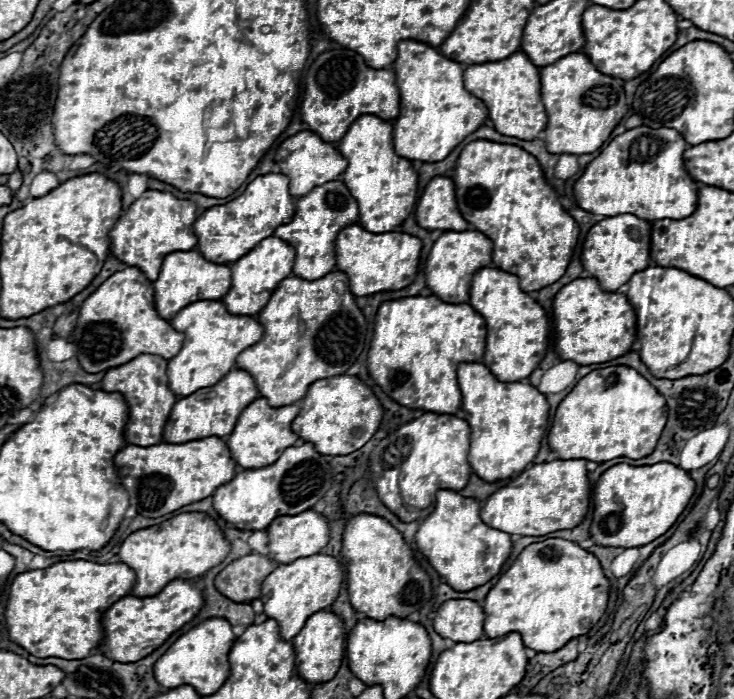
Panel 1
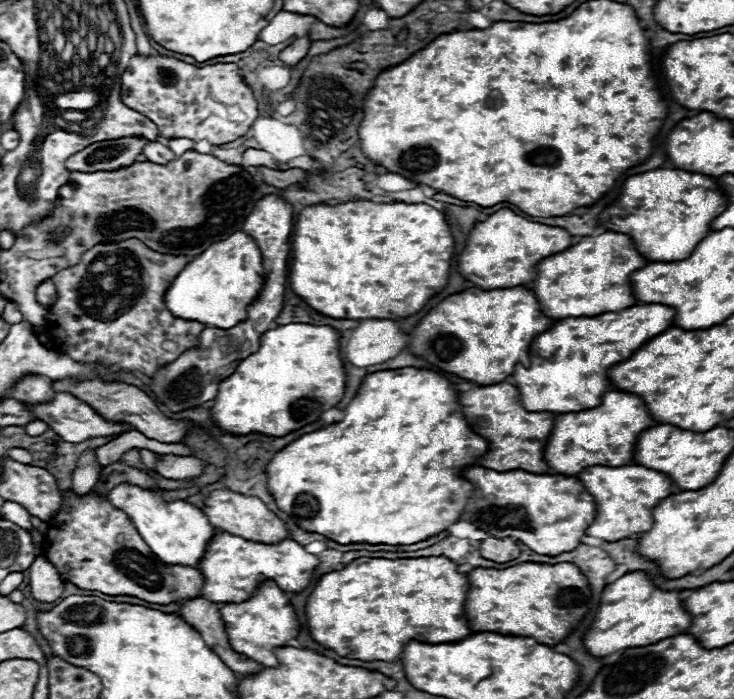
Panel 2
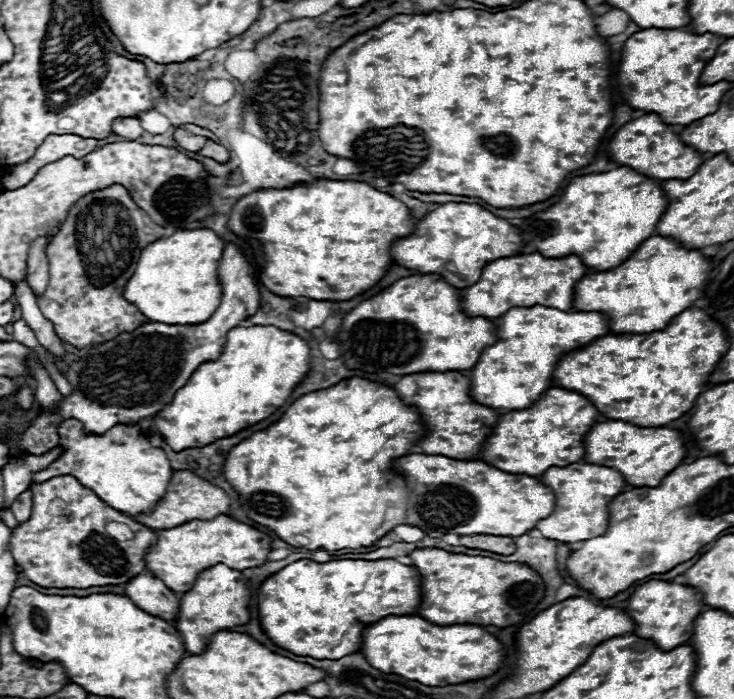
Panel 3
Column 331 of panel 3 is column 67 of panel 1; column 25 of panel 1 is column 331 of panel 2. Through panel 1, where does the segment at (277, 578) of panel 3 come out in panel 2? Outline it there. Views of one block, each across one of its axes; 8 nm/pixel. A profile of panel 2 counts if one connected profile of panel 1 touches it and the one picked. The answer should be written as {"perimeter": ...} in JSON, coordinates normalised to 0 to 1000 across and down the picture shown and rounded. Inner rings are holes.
{"perimeter":[[[583,795],[583,798],[488,798],[460,818],[441,821],[431,841],[425,844],[417,864],[420,901],[431,918],[460,933],[471,941],[485,944],[540,944],[550,921],[559,916],[580,921],[613,921],[627,918],[629,913],[646,907],[638,896],[632,878],[635,850],[640,844],[638,827],[624,815],[624,807],[608,795]]]}

